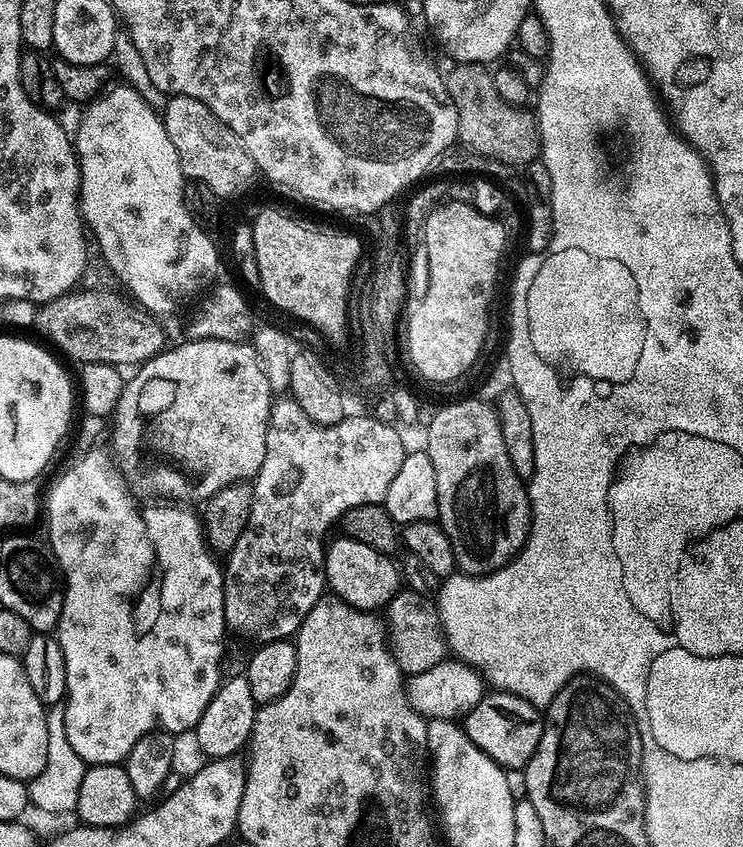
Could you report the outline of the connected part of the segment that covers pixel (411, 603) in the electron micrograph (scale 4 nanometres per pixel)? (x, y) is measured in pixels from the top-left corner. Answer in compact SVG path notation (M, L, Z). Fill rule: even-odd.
M405 587L386 606L386 643L405 677L422 674L430 666L438 666L446 658L444 631L440 628L440 612L435 599Z

